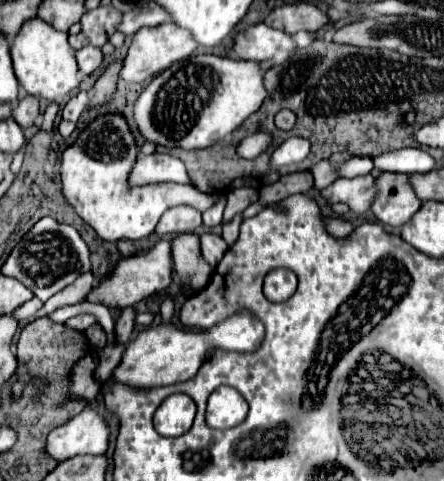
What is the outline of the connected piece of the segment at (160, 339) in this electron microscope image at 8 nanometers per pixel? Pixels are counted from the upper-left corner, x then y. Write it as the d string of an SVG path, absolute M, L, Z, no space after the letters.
M167 296L163 301L160 314L162 322L159 326L139 332L137 338L127 344L121 364L113 370L113 380L125 382L133 388L153 388L185 382L195 376L203 360L215 350L221 348L225 352L255 352L261 348L265 338L265 324L249 310L239 310L207 330L175 326L171 322L174 316L174 300L171 296Z

